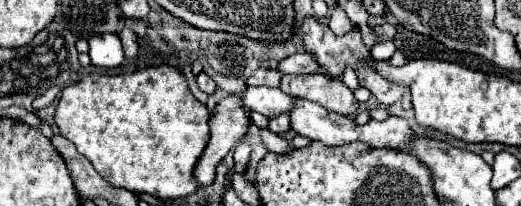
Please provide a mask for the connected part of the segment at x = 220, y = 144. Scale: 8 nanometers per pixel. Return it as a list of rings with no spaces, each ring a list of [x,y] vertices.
[[[229,94],[221,100],[209,120],[211,140],[195,166],[195,178],[201,186],[215,182],[215,168],[227,152],[243,140],[249,128],[249,110],[243,104],[243,94]]]

